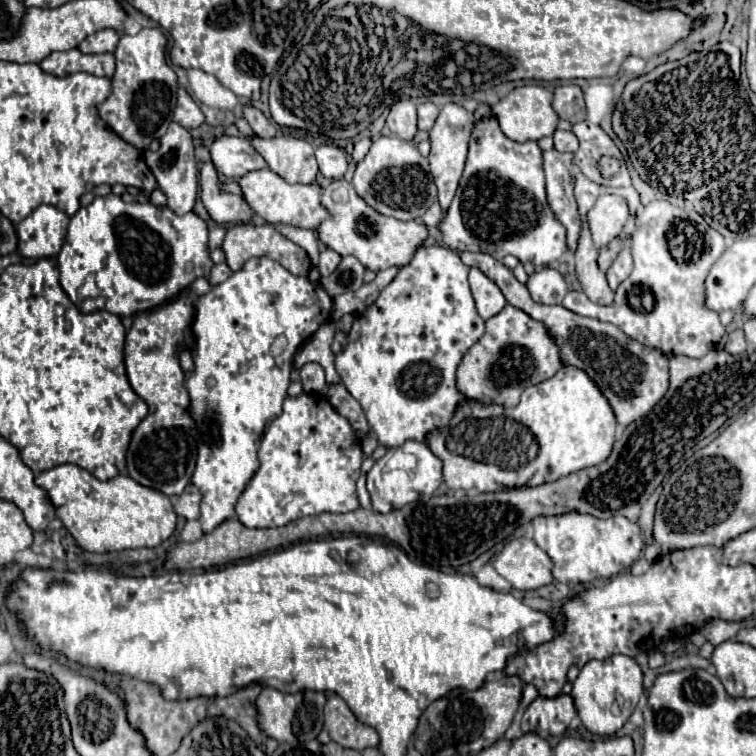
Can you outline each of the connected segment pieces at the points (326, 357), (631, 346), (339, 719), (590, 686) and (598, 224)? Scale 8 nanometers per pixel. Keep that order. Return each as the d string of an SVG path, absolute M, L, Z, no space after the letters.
M333 322L323 324L323 326L297 350L297 354L295 354L295 358L293 358L293 366L295 366L295 368L301 368L301 366L307 364L307 362L317 362L317 364L323 366L325 376L327 376L327 380L329 380L331 384L333 384L333 382L339 382L339 374L337 374L335 364L333 364L335 356L333 356L333 352L329 352L331 342L333 342L333 336L335 336L335 326L333 326Z
M463 252L461 254L463 264L479 268L487 278L491 278L499 290L503 292L505 300L513 304L515 308L521 308L531 318L541 320L551 334L551 338L561 348L561 360L565 366L575 366L587 372L587 376L599 386L603 396L609 400L613 414L621 426L629 426L633 420L639 420L641 416L647 416L655 404L665 396L669 388L669 358L663 352L657 352L657 348L645 348L643 344L637 344L637 340L631 340L625 336L617 326L577 316L575 312L569 312L567 308L553 304L537 304L527 292L527 286L521 284L509 268L505 268L499 260L495 260L489 254L483 252Z
M337 694L327 698L325 704L325 726L337 744L353 750L363 750L363 748L377 748L379 746L379 736L371 726L361 724L355 714L349 710L345 700Z
M621 654L609 656L605 660L589 660L581 668L577 680L573 682L571 692L575 708L585 728L601 736L613 736L619 728L623 728L623 724L635 710L641 694L643 694L643 672L631 656Z
M601 194L589 212L589 226L597 248L603 248L617 238L629 218L627 202L621 196Z

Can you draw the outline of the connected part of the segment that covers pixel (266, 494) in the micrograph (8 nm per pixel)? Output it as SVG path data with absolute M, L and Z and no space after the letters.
M299 394L295 398L285 398L283 412L265 428L259 446L261 468L255 472L247 488L237 500L237 518L247 528L271 528L285 526L297 518L313 516L321 512L351 512L359 506L355 494L355 482L361 474L361 442L355 436L349 420L341 416L323 396Z

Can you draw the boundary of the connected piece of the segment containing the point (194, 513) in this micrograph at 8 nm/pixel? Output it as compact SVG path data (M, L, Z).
M189 484L185 492L175 502L177 516L183 516L185 520L197 520L199 518L199 504L201 504L201 492L195 484Z

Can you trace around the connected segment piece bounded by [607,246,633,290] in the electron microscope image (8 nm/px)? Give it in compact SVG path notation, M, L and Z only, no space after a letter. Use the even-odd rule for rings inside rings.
M625 246L621 254L615 258L615 262L607 270L607 282L611 290L617 290L617 286L631 274L633 270L633 260L631 260L631 250Z

